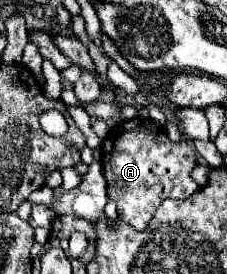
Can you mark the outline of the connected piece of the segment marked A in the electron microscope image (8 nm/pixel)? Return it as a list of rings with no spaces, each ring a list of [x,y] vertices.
[[[136,116],[136,120],[126,120],[110,128],[108,136],[102,140],[102,168],[104,168],[104,178],[108,182],[108,196],[118,204],[120,222],[126,222],[136,230],[146,230],[156,214],[156,208],[162,204],[164,198],[192,196],[198,190],[196,182],[190,178],[190,172],[194,168],[194,158],[196,152],[184,140],[178,144],[170,142],[164,128],[152,122],[150,118]]]

